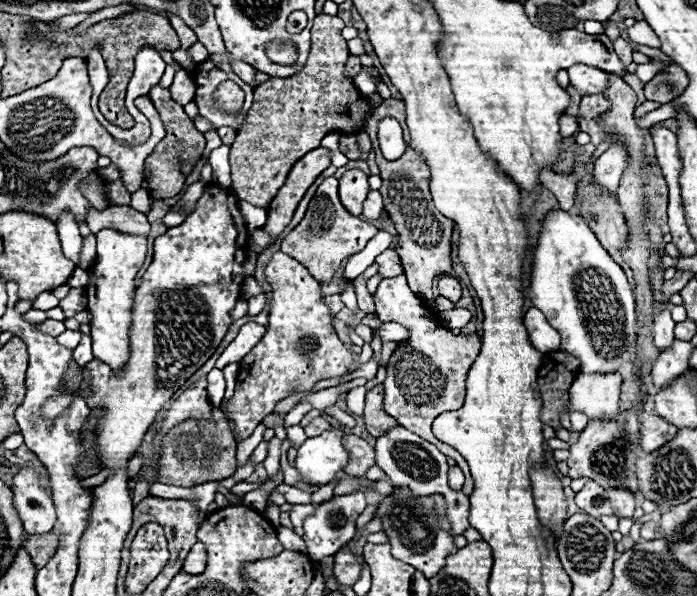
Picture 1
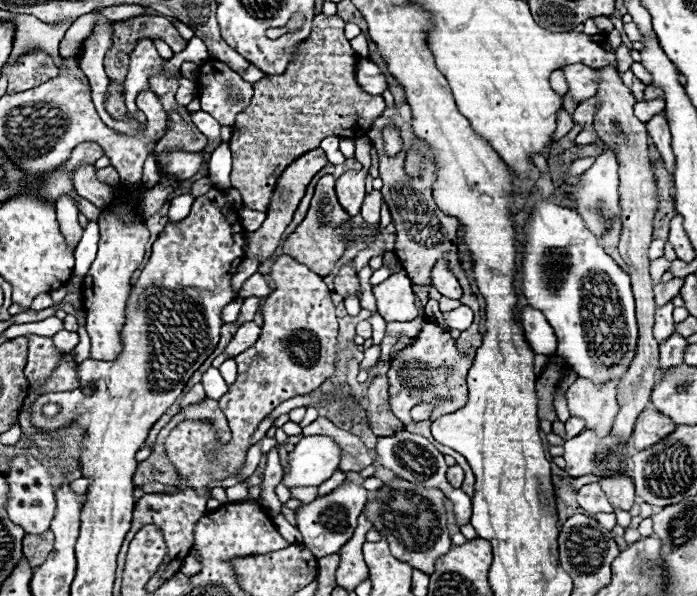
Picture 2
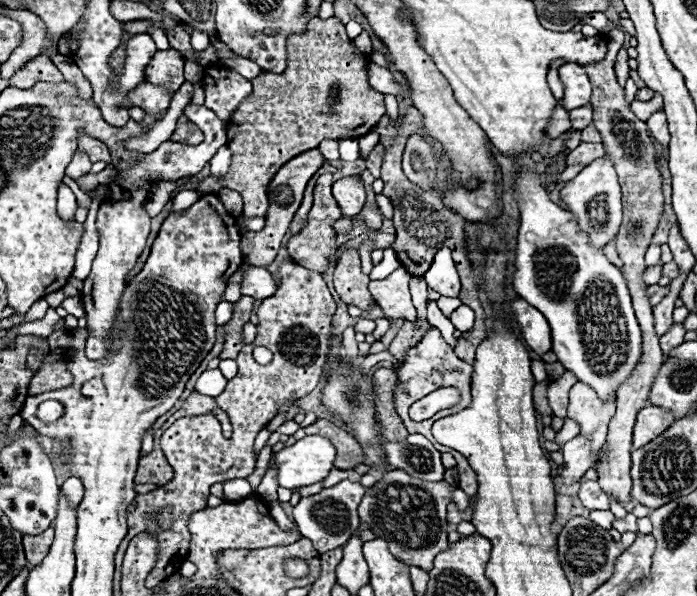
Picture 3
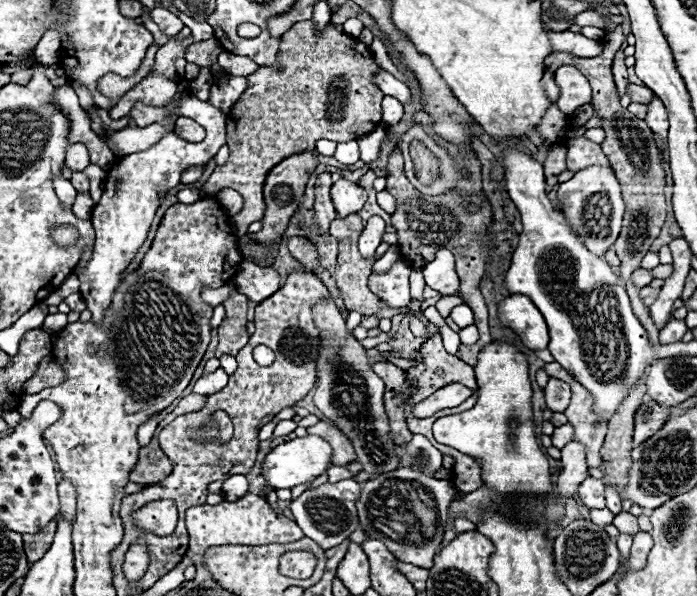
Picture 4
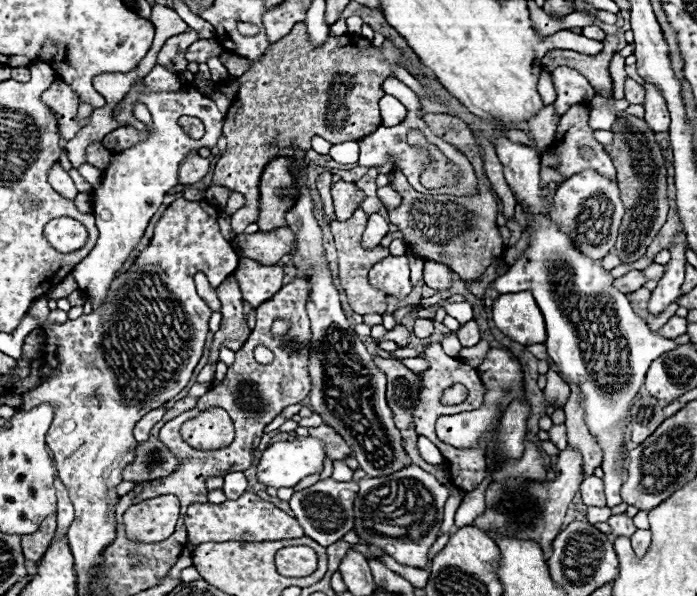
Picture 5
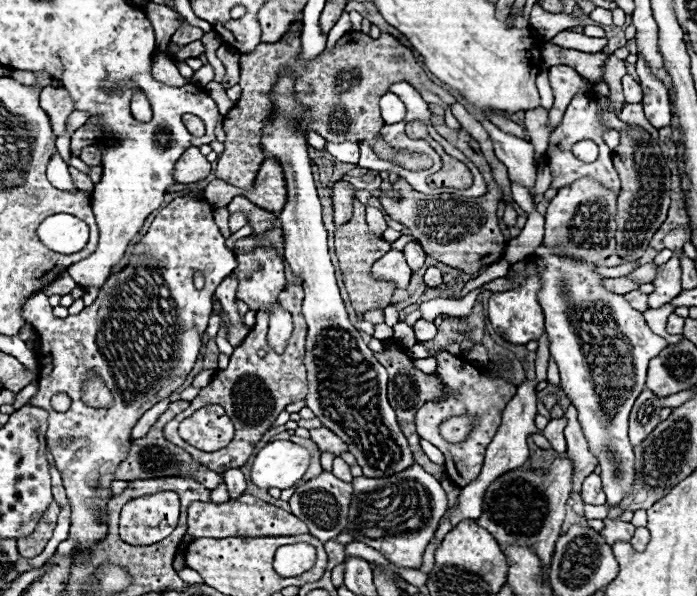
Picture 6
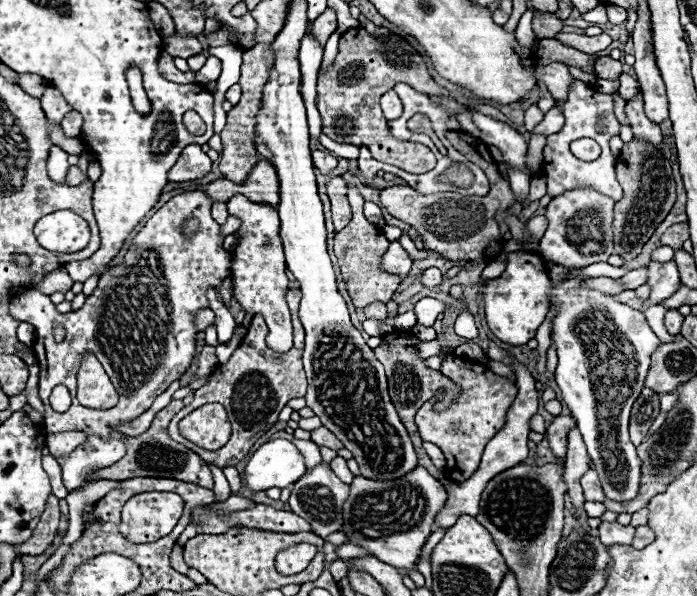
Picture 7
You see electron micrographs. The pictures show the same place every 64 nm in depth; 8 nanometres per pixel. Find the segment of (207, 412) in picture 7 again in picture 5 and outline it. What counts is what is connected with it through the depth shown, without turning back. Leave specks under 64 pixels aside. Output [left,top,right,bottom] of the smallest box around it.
[182,408,234,450]

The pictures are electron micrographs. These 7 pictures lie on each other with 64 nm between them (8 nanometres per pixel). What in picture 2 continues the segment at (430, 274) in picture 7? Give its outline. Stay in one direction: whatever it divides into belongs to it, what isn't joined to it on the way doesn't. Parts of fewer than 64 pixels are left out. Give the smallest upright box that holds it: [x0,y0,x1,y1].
[432,260,462,300]

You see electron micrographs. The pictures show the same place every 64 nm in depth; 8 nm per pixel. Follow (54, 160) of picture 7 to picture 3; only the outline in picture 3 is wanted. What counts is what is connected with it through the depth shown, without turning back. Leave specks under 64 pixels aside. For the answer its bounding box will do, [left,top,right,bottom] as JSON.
[58,184,78,222]

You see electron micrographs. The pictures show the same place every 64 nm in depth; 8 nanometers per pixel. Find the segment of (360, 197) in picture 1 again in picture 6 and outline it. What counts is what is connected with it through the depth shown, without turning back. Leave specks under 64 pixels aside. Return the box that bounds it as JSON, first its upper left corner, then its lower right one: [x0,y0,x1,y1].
[332,180,356,226]

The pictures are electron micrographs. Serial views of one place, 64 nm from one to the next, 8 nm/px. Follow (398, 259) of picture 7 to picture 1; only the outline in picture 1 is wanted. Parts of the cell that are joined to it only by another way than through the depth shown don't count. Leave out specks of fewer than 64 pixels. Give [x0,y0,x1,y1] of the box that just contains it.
[376,276,482,494]

